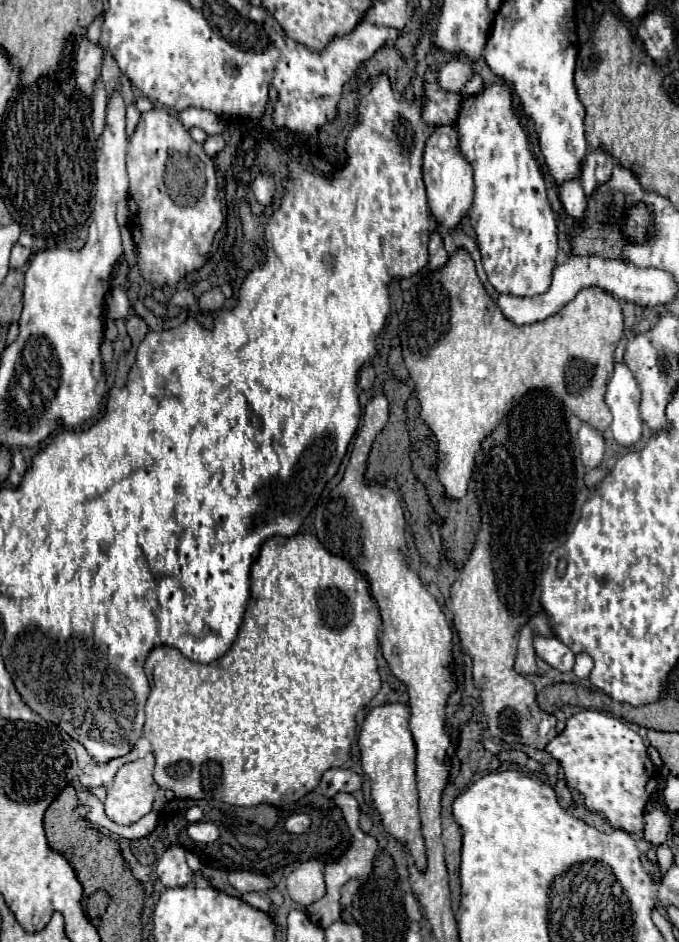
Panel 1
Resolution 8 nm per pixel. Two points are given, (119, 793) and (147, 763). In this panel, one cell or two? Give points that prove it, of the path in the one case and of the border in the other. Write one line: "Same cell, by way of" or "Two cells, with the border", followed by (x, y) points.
Same cell, by way of (123, 793)

